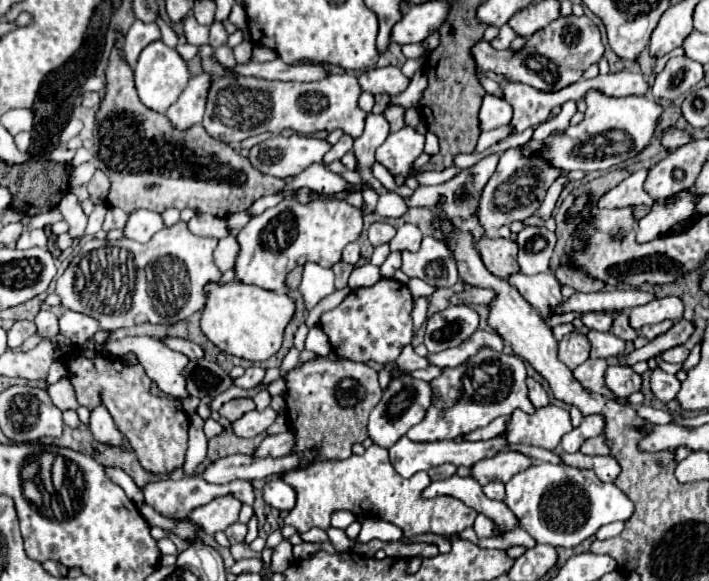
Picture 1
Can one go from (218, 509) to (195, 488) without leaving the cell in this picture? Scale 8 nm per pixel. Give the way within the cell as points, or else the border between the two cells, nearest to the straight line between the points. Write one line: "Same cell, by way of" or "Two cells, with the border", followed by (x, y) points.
Two cells, with the border (189, 519), (191, 512), (195, 508), (209, 504), (210, 501), (216, 500), (221, 496), (232, 495), (232, 497), (240, 500), (242, 505)

